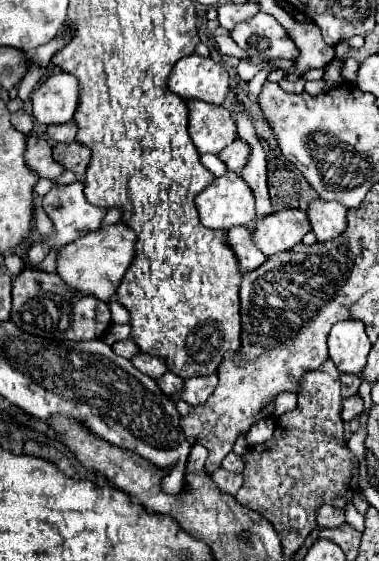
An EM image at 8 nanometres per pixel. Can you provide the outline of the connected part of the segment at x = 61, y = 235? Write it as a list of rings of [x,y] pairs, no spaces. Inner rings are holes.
[[[77,180],[73,184],[67,184],[67,186],[53,186],[45,196],[43,196],[43,202],[41,206],[45,208],[47,216],[51,218],[53,222],[53,232],[47,236],[47,238],[39,238],[39,240],[31,240],[29,242],[29,258],[31,262],[41,262],[43,258],[53,250],[53,248],[61,248],[69,242],[73,242],[75,238],[87,234],[87,232],[95,232],[101,228],[101,220],[103,216],[107,214],[107,210],[103,208],[97,208],[97,206],[91,206],[85,196],[83,196],[83,182]]]

